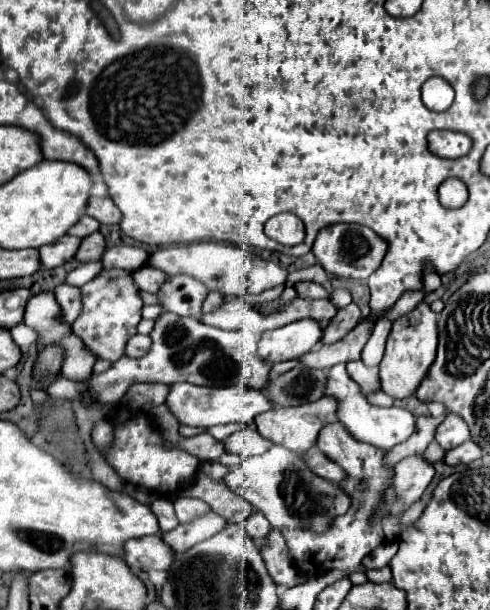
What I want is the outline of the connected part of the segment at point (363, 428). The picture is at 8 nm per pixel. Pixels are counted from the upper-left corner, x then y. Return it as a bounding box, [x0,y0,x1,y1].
[325,364,415,450]

